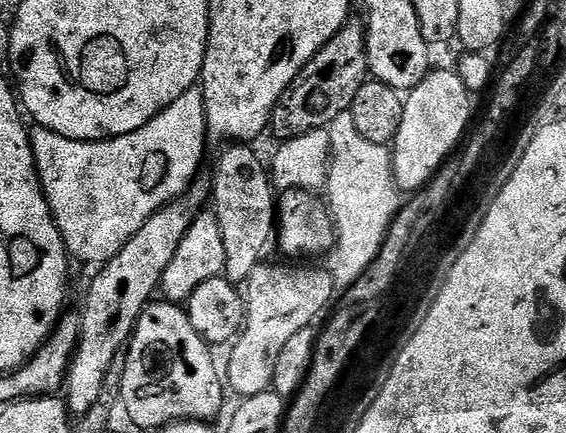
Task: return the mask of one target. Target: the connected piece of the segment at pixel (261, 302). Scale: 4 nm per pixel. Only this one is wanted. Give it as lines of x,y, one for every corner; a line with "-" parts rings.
262,262
243,285
245,327
232,345
227,382
240,397
254,396
272,387
275,363
292,335
312,327
315,318
336,295
332,271
315,266
285,266

